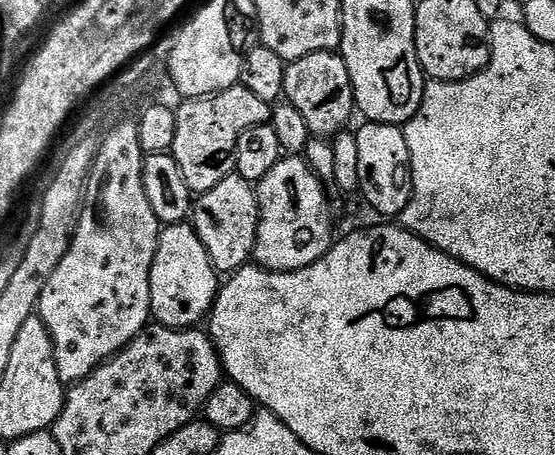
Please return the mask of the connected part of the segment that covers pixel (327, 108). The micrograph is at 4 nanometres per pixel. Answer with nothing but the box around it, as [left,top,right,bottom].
[284,52,356,138]

